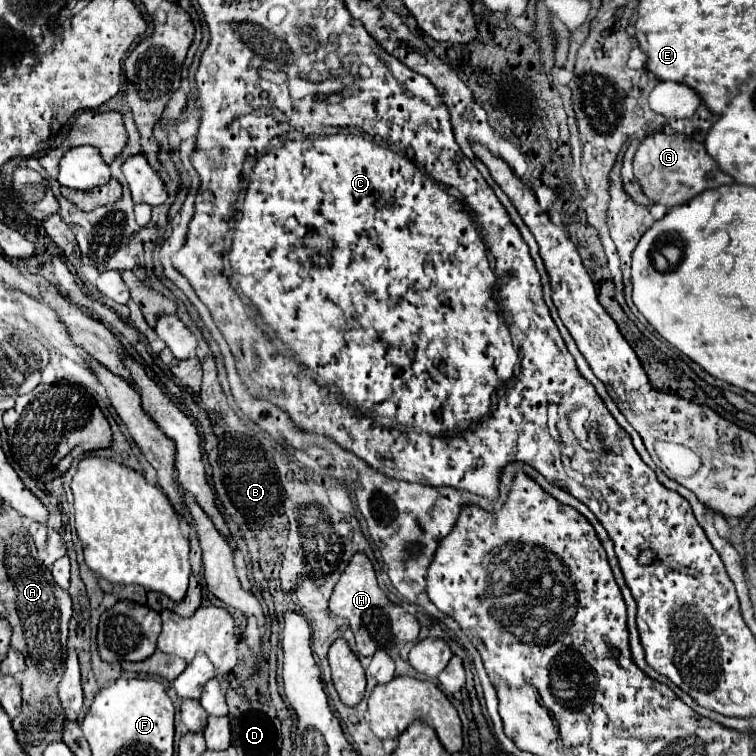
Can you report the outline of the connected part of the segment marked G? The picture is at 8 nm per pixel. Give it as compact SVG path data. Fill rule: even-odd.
M655 132L647 136L633 158L633 174L641 184L643 194L653 204L663 204L667 210L685 204L687 200L695 198L697 194L705 192L707 188L719 188L729 186L733 182L731 176L723 174L719 166L707 156L705 146L695 142L693 138L685 134L667 134L667 132Z

